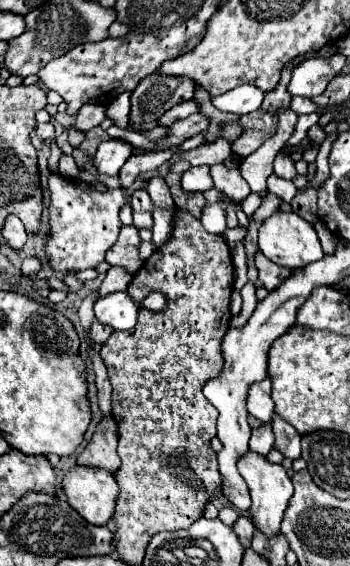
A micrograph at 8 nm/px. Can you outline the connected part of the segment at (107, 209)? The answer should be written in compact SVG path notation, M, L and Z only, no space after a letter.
M164 163L156 171L142 173L138 181L130 189L110 189L108 193L98 193L98 191L84 191L78 183L66 181L58 175L50 175L50 191L52 191L52 203L50 203L50 241L46 245L46 253L50 259L50 265L58 273L68 273L68 271L82 271L96 267L98 263L104 261L106 251L116 243L118 233L120 233L120 219L118 211L120 207L130 199L130 195L138 189L140 181L148 181L154 175L166 177L170 163Z

